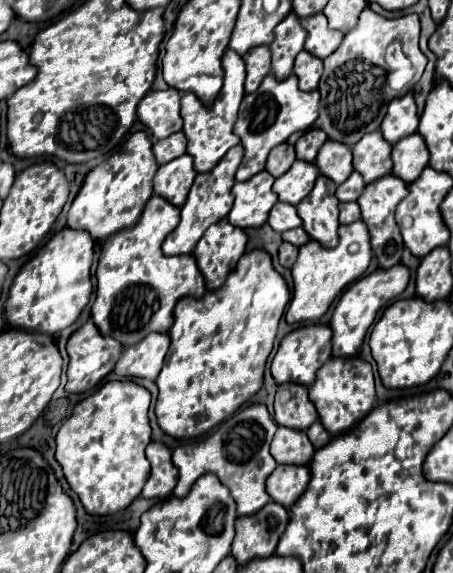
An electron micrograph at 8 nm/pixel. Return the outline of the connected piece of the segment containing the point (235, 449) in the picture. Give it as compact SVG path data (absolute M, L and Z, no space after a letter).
M252 404L242 410L238 410L232 418L224 420L214 434L208 438L188 442L178 446L172 452L172 462L178 468L178 484L174 488L174 496L182 498L188 494L192 484L206 472L212 472L220 478L220 482L230 490L232 498L238 504L238 516L250 516L256 514L262 506L270 502L270 496L266 494L266 478L274 472L276 460L270 456L268 448L272 442L272 436L276 432L276 422L268 414L264 404Z

